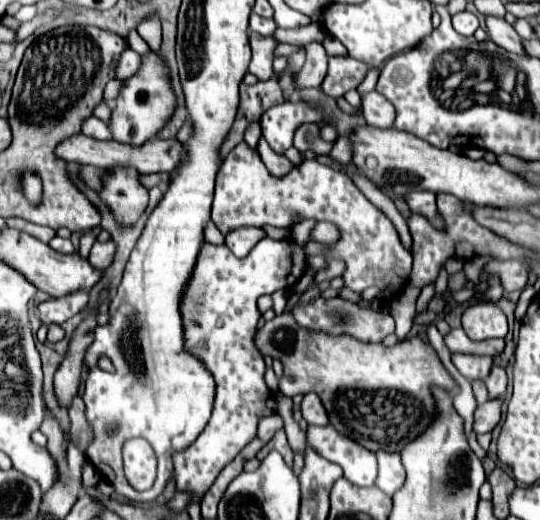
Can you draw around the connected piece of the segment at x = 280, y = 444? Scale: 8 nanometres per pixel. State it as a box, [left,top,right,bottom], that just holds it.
[258,431,294,467]

